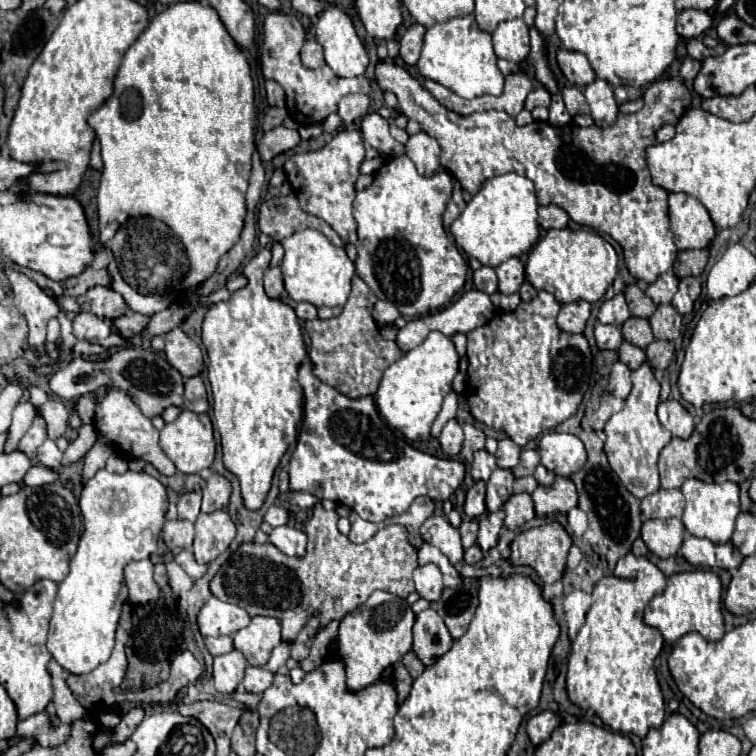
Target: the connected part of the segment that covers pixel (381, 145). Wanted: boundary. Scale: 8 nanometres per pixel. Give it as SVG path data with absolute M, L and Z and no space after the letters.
M367 113L361 121L361 131L363 131L363 139L371 147L375 147L383 157L405 153L405 147L389 135L389 123L379 113Z

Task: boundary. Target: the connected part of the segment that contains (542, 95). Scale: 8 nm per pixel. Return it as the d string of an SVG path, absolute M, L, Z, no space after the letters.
M537 87L537 89L533 89L529 95L527 95L527 101L525 101L525 109L529 109L529 111L533 111L535 107L539 107L539 105L543 105L543 107L547 107L551 103L551 95L543 89L543 87Z

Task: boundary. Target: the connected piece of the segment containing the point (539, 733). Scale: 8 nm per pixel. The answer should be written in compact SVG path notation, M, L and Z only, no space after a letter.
M541 711L527 720L527 735L533 745L540 745L545 739L549 739L551 731L560 724L560 717L553 711Z

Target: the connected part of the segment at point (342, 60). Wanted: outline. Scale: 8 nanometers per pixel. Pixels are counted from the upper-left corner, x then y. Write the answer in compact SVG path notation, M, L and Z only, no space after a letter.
M335 5L327 7L319 15L315 33L317 41L323 47L325 63L337 77L357 77L365 73L369 65L367 51L357 37L349 15L343 9Z

